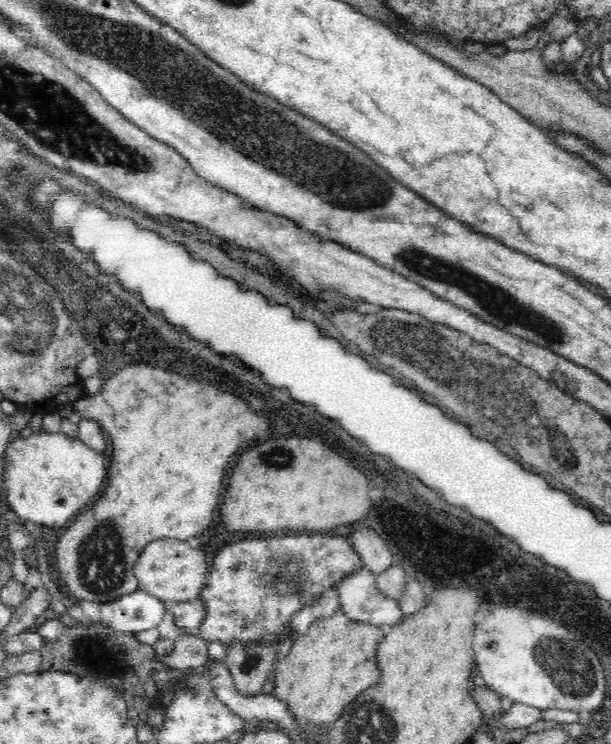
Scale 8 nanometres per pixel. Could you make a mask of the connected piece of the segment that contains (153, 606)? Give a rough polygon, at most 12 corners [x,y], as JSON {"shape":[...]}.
{"shape":[[140,588],[99,605],[100,623],[116,631],[156,629],[164,602]]}

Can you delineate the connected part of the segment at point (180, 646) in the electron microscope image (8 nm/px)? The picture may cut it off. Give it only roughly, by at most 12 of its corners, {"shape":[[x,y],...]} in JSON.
{"shape":[[184,633],[168,656],[169,669],[198,670],[209,660],[209,642]]}

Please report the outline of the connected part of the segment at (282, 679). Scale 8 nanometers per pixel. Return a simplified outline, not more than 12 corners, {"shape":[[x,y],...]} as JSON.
{"shape":[[340,606],[293,637],[272,694],[331,726],[380,680],[378,626]]}

